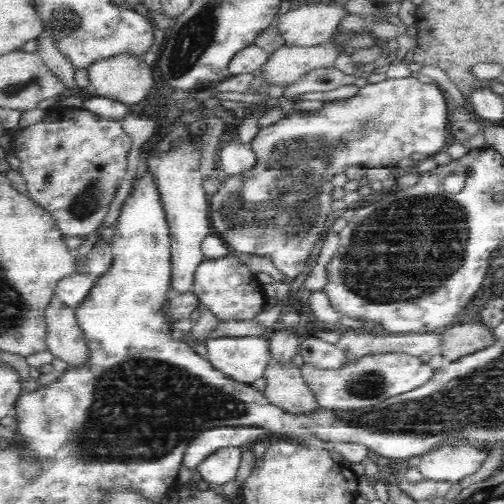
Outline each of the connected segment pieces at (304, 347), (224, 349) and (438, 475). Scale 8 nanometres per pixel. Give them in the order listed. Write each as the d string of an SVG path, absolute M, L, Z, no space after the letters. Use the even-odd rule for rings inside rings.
M308 337L299 343L298 360L318 369L340 368L346 361L345 350L317 337Z
M210 338L205 346L210 364L224 376L246 385L264 378L270 354L268 338Z
M472 444L442 445L422 456L418 466L419 472L425 480L435 482L460 483L484 464L489 453Z

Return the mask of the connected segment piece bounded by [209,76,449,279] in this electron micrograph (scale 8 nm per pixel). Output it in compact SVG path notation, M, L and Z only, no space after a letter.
M410 76L400 79L388 78L381 82L368 83L367 86L358 90L358 94L352 96L352 98L348 98L348 100L325 103L322 110L318 111L310 111L309 113L302 114L294 112L288 116L288 118L280 119L276 123L260 129L250 144L256 155L254 168L248 169L238 176L228 176L219 186L217 190L218 194L216 194L216 196L212 198L212 202L209 203L209 219L212 220L212 232L216 232L218 238L226 243L233 253L238 251L256 254L256 256L268 256L274 266L278 268L282 274L285 274L288 278L296 278L296 276L302 272L304 266L306 266L308 256L310 256L310 252L312 252L314 246L321 241L318 240L320 234L324 234L322 228L324 228L324 222L326 222L326 218L328 218L328 214L330 214L330 206L332 206L333 201L332 196L328 196L328 194L332 194L332 192L330 192L332 186L328 186L328 178L332 178L335 174L340 174L341 172L344 173L344 170L350 168L350 166L360 166L366 169L380 168L382 166L390 168L392 164L396 166L396 163L401 158L410 157L414 152L426 154L426 156L434 156L436 152L443 152L447 147L446 142L448 142L449 139L449 120L446 111L446 100L442 95L441 88L439 88L435 82L425 84L418 81L417 78Z

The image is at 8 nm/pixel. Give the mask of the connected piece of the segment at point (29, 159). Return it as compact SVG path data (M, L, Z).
M68 107L54 122L37 122L23 128L14 138L15 153L20 159L21 174L24 176L27 192L42 208L48 209L63 236L86 238L92 232L102 229L108 206L126 174L128 151L132 148L130 135L124 132L120 121L106 120L89 110Z

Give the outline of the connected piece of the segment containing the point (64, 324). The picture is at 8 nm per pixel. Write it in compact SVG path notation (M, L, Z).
M55 296L45 308L47 349L66 362L68 368L77 367L87 361L88 347L72 309Z

